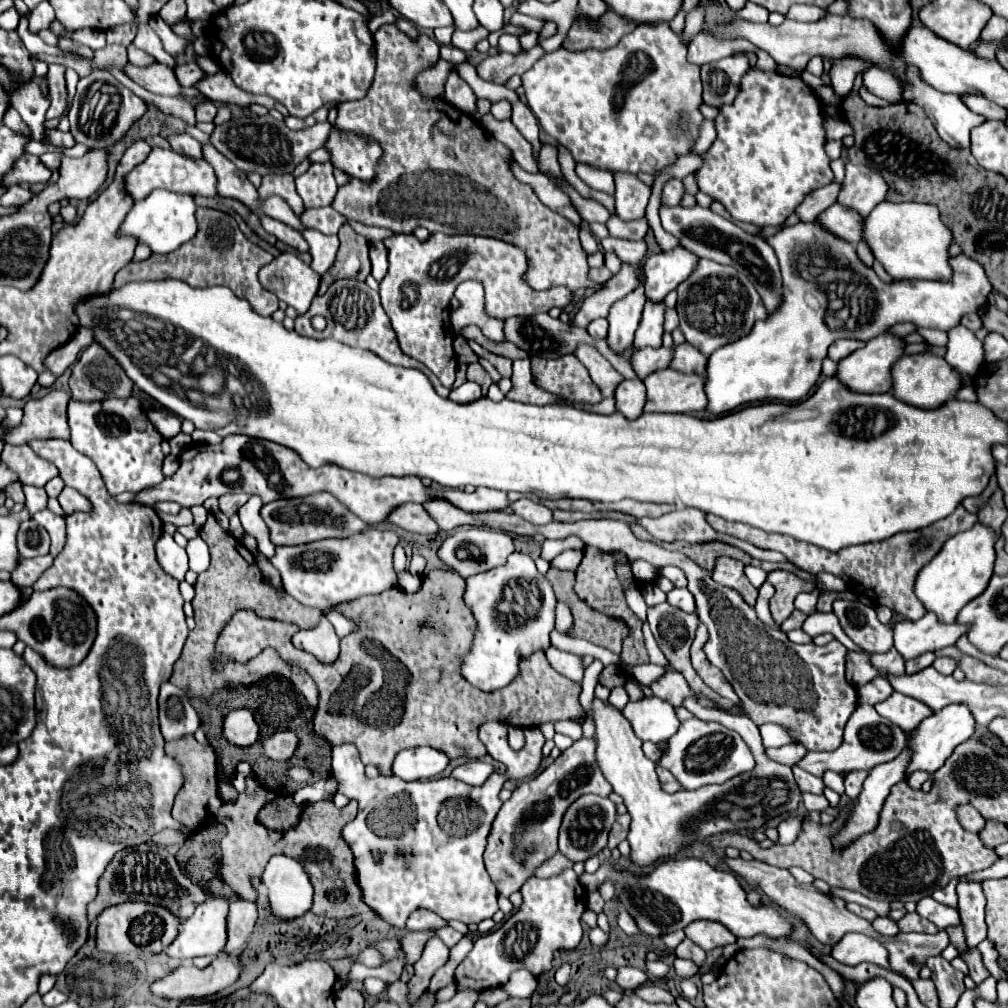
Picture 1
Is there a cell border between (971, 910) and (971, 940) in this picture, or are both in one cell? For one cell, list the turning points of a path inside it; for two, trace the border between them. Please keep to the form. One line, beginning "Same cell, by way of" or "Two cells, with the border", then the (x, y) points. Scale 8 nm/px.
Same cell, by way of (968, 922)

